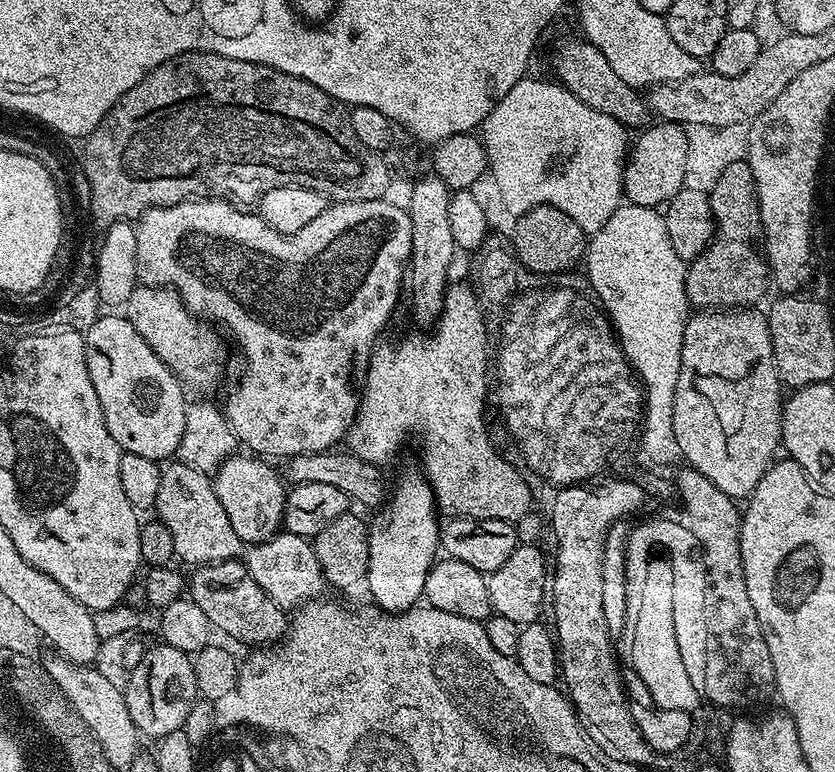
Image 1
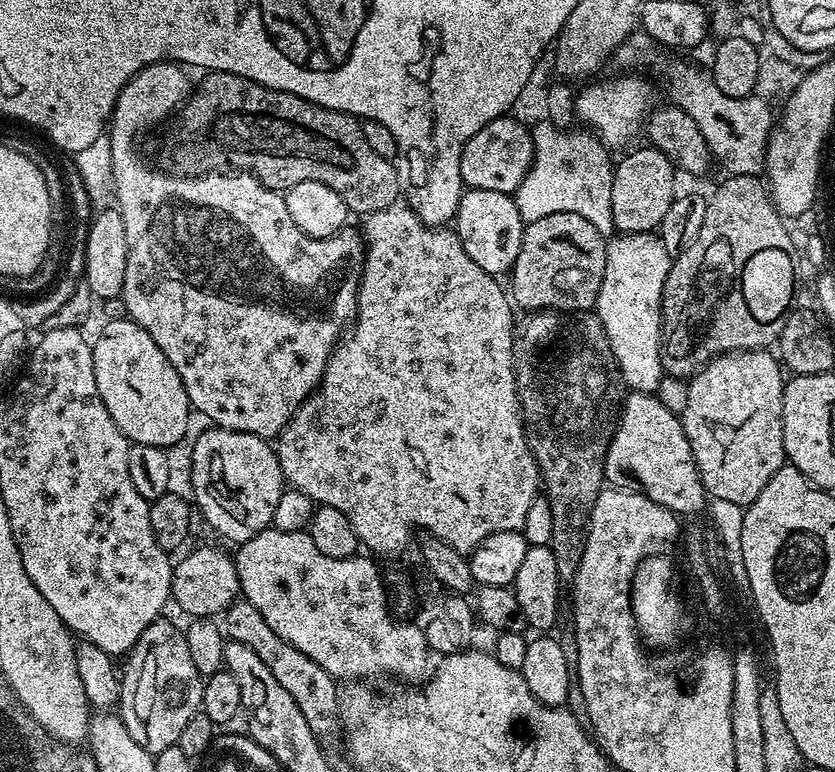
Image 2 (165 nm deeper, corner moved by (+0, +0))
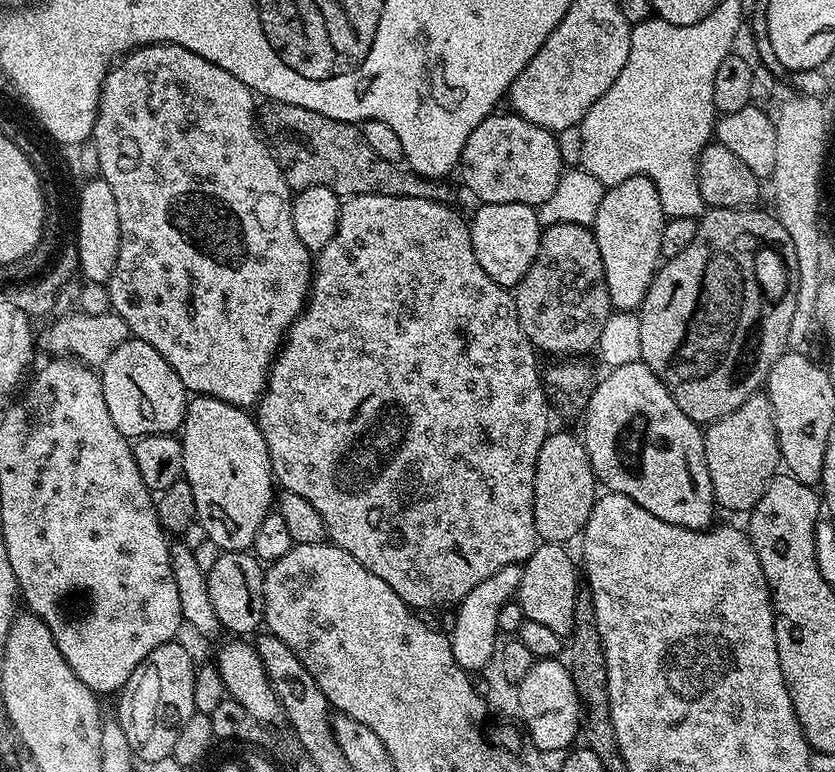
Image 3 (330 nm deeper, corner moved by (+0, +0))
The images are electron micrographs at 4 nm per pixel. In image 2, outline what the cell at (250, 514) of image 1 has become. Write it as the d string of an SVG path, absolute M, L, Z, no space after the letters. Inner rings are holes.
M208 426L208 429L205 430L204 433L201 434L200 437L197 438L196 441L192 444L192 492L194 495L196 495L196 500L194 499L195 507L198 509L200 507L200 512L202 515L204 515L204 520L206 523L209 524L210 527L213 528L214 531L217 532L220 536L225 536L228 540L236 540L235 543L237 545L242 545L246 543L247 540L252 540L254 537L258 535L258 533L264 531L265 528L269 527L271 525L272 519L274 518L274 506L278 506L278 498L286 491L286 481L284 478L284 475L282 474L282 470L280 469L280 463L278 462L278 458L276 457L276 449L273 447L271 443L265 437L262 436L255 436L254 434L246 434L245 432L235 432L234 430L230 430L229 428L218 428L215 426Z

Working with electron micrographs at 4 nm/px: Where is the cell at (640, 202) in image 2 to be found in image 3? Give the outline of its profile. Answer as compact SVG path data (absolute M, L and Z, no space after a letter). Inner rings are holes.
M650 177L626 178L626 182L618 182L605 191L594 231L604 267L602 284L610 294L613 309L639 309L662 260L660 247L665 223L662 198L658 198L658 190Z

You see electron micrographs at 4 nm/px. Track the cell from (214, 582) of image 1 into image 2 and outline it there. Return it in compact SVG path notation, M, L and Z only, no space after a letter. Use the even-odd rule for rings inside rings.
M246 598L237 599L236 603L228 607L227 612L223 613L222 624L226 629L227 635L233 640L242 642L270 666L270 674L282 682L282 687L298 702L298 710L306 714L306 722L310 722L310 730L320 739L321 744L331 746L339 745L342 740L342 696L336 693L337 681L318 662L310 662L302 650L294 650L290 642L278 638L270 626L266 626L266 618L254 610L252 603Z

